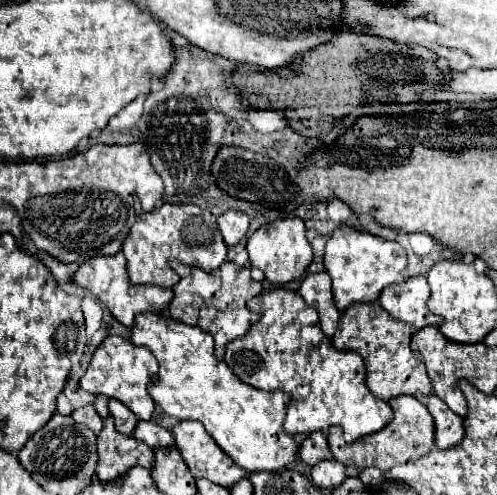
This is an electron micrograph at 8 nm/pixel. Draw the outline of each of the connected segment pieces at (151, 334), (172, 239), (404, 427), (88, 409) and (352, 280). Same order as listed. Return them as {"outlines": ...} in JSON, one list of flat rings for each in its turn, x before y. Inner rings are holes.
{"outlines":[[[139,314,131,334,133,344,141,344,153,352,159,362,159,372,149,384,151,398,173,418,177,420,197,420,205,426,211,438,219,444,219,448,243,470,253,472,277,472,289,468,289,464,297,458,297,444,293,436,283,430,283,418,287,412,287,404,291,402,291,394,285,392,263,392,253,386,241,382,223,360,217,360,213,354,213,336,199,326,185,326,183,322,173,322,173,318,155,316,155,314]],[[163,204,151,212,137,208,137,220,123,242,131,282,155,284,163,288,173,288,179,282,179,276,169,266,171,258,183,264,193,264,205,272,213,272,227,260,227,250,229,248,217,230,217,220,213,214,195,204]],[[397,396,389,404,393,408,393,420,383,430,363,436,363,438,355,440,353,444,345,442,341,426,329,428,327,440,329,440,329,448,333,452,333,458,337,462,341,462,343,466,353,466,357,472,361,472,363,468,369,468,369,466,375,466,381,472,387,472,393,466,407,462,407,460,417,460,423,454,431,452,431,448,435,448,433,418,429,418,429,412,425,410,425,406,421,406,421,402,415,396]],[[87,404,87,406,81,406,81,408,77,408,77,410,73,410,73,420,75,422,81,422,81,424,85,424,85,426,89,426,95,434,99,434,101,432,101,426,103,426,103,420,101,420,101,416,97,414,97,410,95,410,95,406,91,406,91,404]],[[351,226,335,228,325,246,325,272,333,280,333,298,341,312,355,302,375,302,385,286,403,282,405,266,407,254,399,242,389,242]]]}

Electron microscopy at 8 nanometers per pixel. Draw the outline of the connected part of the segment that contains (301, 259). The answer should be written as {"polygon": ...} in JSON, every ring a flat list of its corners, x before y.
{"polygon":[[297,216,277,218,271,224,261,226,257,232,249,236,247,252,249,252,251,264,259,268,271,284,287,284,295,278,301,278,313,260,311,244,305,238,305,222]]}

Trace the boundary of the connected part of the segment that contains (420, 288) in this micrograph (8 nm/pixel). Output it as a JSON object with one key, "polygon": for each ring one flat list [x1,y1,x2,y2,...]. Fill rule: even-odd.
{"polygon":[[413,276,401,286,389,286,381,294,383,308,397,320,407,322,413,330,441,324,441,318,431,314,425,306,429,298,429,284,425,276]]}

